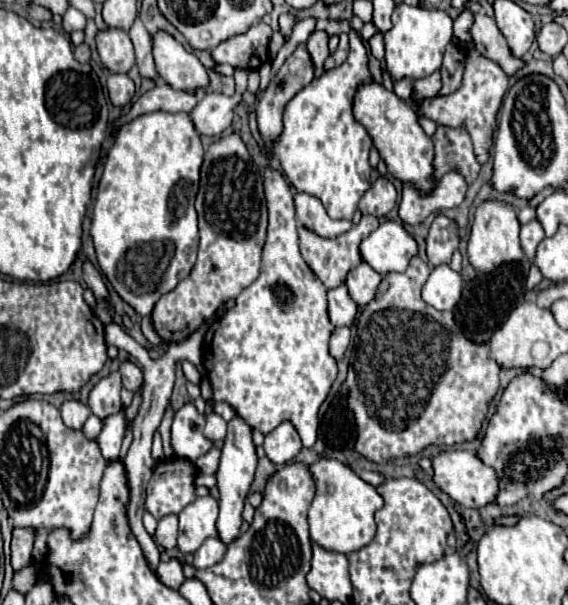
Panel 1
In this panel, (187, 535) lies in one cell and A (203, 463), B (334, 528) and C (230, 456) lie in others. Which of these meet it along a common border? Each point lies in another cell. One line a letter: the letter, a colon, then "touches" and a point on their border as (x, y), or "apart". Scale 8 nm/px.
A: apart
B: apart
C: touches (217, 519)

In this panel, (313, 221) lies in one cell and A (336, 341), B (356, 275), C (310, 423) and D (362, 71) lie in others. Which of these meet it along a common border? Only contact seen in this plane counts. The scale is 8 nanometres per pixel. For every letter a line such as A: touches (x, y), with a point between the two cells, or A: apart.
A: apart
B: apart
C: touches (294, 208)
D: touches (323, 205)

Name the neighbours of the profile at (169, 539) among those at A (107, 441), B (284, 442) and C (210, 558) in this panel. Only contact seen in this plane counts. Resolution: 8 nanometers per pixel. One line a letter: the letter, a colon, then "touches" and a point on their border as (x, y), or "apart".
A: apart
B: apart
C: apart

